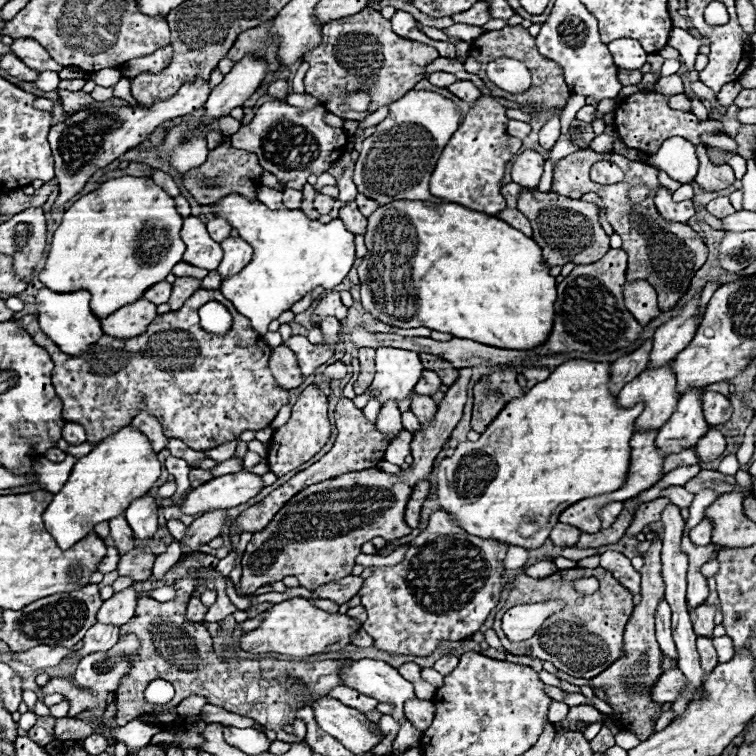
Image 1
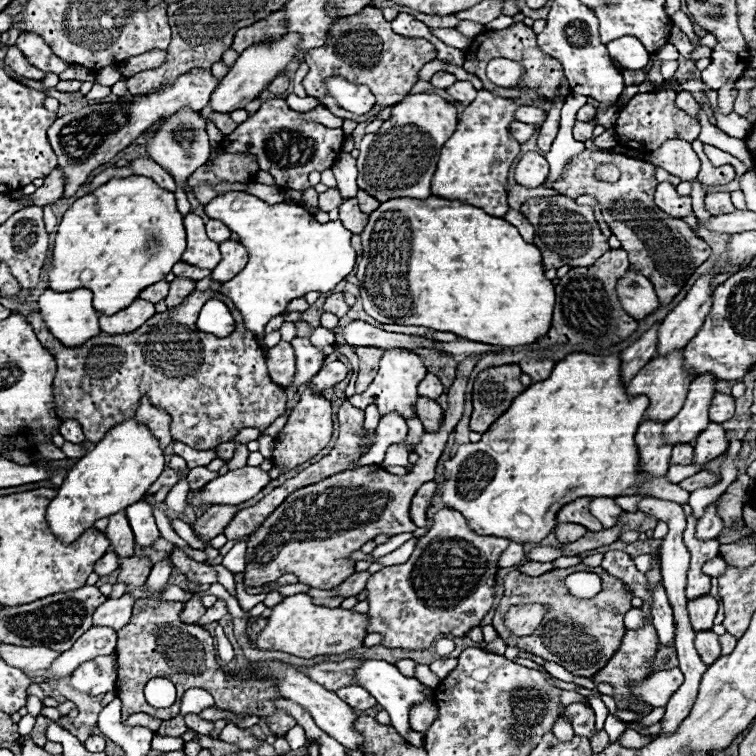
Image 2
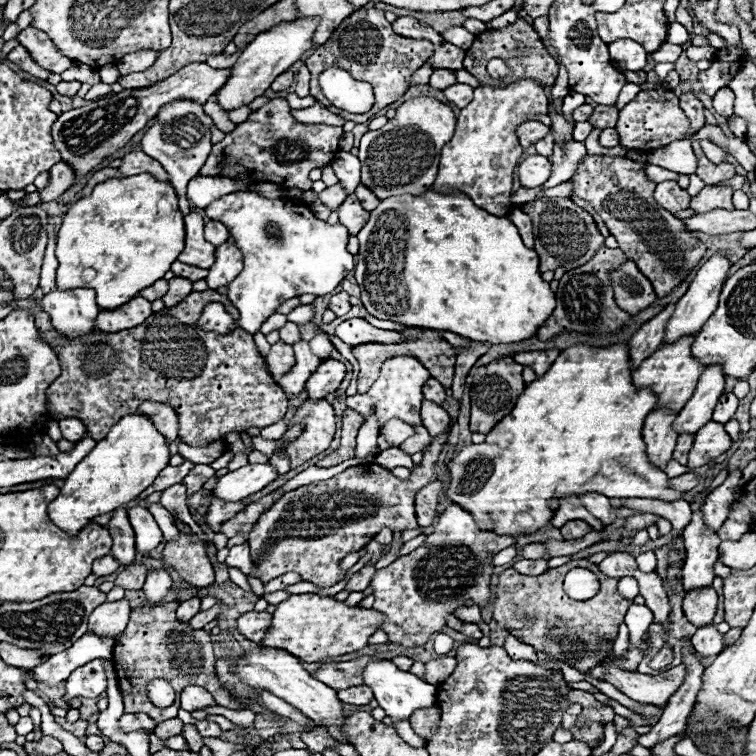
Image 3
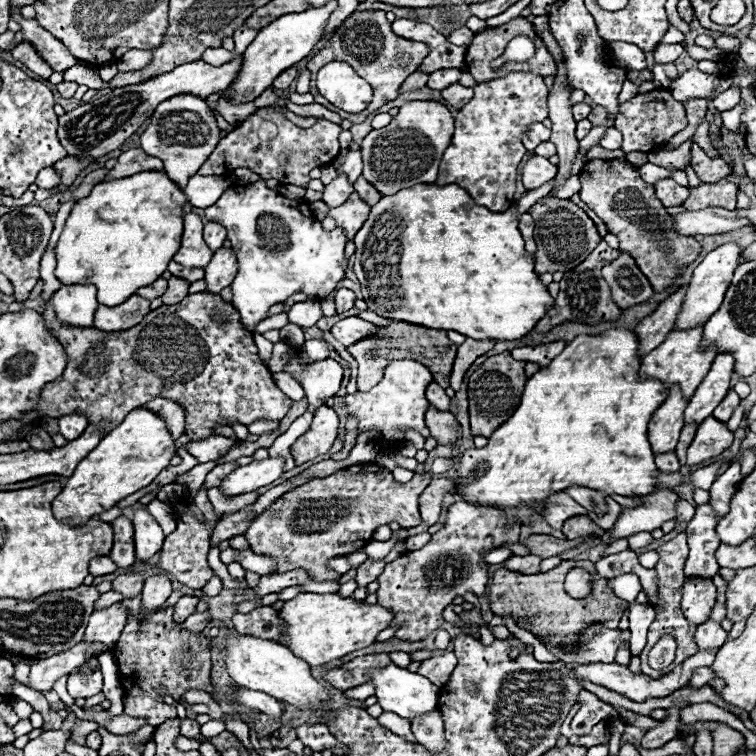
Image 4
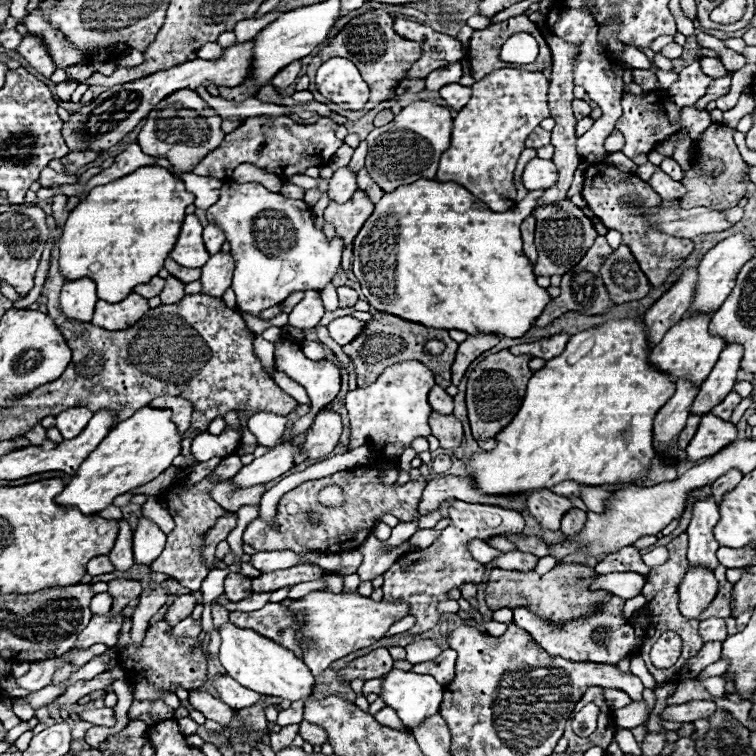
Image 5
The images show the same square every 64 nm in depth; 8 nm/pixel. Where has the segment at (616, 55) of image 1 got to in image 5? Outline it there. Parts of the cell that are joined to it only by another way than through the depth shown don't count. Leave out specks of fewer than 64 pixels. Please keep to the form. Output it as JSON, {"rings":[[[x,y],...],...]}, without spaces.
{"rings":[[[625,46],[619,60],[625,63],[628,68],[640,68],[640,70],[650,70],[652,68],[650,60],[642,54],[642,51],[634,48],[634,46]]]}

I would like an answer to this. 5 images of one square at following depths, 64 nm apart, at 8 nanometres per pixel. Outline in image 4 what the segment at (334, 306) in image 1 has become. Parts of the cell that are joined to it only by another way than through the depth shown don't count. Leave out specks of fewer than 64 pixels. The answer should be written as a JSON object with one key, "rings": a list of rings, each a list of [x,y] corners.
{"rings":[[[340,288],[336,292],[336,312],[346,312],[354,306],[354,300],[356,300],[356,294],[348,288]]]}

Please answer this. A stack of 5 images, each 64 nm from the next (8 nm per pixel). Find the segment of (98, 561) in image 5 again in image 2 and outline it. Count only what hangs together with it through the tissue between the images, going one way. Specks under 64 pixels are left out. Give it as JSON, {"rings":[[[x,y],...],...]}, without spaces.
{"rings":[[[108,550],[108,552],[104,554],[104,558],[94,564],[94,572],[100,574],[100,576],[108,576],[108,574],[112,574],[118,566],[120,566],[120,564],[118,564],[118,556],[114,554],[114,550]]]}

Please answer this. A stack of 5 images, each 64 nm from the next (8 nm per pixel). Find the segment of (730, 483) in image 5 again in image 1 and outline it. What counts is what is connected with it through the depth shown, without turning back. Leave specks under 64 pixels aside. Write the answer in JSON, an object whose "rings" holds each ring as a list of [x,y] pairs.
{"rings":[[[704,518],[698,526],[694,526],[694,528],[690,530],[690,538],[692,538],[692,542],[694,542],[694,544],[704,546],[704,544],[708,544],[708,542],[710,542],[712,532],[714,532],[714,524],[712,524],[708,518]]]}

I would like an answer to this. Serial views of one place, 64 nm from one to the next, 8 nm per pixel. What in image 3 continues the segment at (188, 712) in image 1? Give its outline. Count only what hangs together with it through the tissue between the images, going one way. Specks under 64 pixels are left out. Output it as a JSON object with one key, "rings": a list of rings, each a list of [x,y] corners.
{"rings":[[[186,688],[186,690],[182,692],[180,704],[182,704],[182,708],[188,710],[188,712],[200,710],[200,708],[204,708],[204,706],[216,706],[214,698],[212,698],[204,688]]]}

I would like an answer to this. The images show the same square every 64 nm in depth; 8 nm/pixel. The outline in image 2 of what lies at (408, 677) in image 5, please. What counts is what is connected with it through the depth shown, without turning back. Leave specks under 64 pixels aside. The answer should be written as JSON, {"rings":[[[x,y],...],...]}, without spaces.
{"rings":[[[364,660],[364,664],[356,670],[356,682],[366,688],[376,702],[390,714],[392,726],[400,732],[400,736],[404,736],[410,730],[408,724],[408,710],[416,704],[422,704],[424,700],[432,700],[432,694],[424,694],[422,684],[416,678],[408,678],[404,674],[400,674],[400,670],[384,660]]]}

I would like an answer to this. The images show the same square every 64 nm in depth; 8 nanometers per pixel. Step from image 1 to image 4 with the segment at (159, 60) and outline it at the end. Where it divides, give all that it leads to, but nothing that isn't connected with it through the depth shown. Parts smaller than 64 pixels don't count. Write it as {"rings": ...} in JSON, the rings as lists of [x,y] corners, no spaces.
{"rings":[[[128,50],[118,62],[118,72],[130,72],[130,70],[140,70],[152,60],[152,54],[148,50]]]}

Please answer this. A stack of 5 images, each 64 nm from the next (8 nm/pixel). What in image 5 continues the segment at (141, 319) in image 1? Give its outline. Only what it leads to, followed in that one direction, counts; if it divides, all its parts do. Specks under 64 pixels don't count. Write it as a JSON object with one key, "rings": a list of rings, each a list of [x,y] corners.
{"rings":[[[134,292],[116,304],[98,300],[92,324],[108,328],[108,330],[124,330],[136,324],[148,310],[150,310],[148,300],[142,296],[136,296]]]}

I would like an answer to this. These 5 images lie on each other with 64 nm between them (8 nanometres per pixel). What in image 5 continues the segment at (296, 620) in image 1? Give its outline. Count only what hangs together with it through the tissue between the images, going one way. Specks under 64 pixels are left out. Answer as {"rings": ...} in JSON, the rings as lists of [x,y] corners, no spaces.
{"rings":[[[310,592],[308,596],[296,600],[294,604],[290,604],[290,608],[294,612],[304,610],[306,614],[306,622],[302,624],[302,634],[306,638],[312,638],[314,644],[312,648],[308,648],[304,652],[304,662],[308,664],[308,668],[312,670],[312,674],[316,678],[320,678],[320,674],[338,658],[352,654],[360,648],[366,648],[374,642],[378,642],[392,624],[396,624],[398,620],[406,618],[410,614],[410,606],[406,602],[374,602],[368,596],[360,596],[358,592]]]}

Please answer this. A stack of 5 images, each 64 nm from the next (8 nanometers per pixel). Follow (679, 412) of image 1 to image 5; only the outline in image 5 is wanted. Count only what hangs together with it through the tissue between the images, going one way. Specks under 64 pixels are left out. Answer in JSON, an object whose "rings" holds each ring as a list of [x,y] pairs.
{"rings":[[[728,344],[722,350],[716,366],[708,374],[708,378],[700,384],[700,392],[690,408],[692,414],[708,414],[710,408],[720,404],[720,400],[724,400],[724,396],[728,396],[728,392],[736,384],[742,354],[744,354],[742,344]]]}

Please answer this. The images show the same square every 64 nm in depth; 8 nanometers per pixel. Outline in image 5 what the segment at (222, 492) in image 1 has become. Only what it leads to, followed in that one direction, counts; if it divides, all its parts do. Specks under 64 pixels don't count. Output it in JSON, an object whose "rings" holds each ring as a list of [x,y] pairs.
{"rings":[[[296,440],[282,442],[270,448],[264,456],[256,458],[252,464],[242,466],[240,472],[234,476],[238,488],[248,488],[256,484],[266,484],[294,466],[294,458],[300,452],[300,444]]]}

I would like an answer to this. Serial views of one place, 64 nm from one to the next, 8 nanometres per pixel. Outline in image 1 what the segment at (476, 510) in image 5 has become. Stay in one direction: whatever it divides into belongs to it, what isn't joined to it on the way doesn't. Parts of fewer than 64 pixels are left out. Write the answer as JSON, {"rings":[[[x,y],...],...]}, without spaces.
{"rings":[[[436,510],[430,516],[428,528],[422,530],[420,536],[410,542],[410,550],[400,564],[374,568],[374,574],[364,580],[364,586],[360,588],[358,594],[362,598],[362,606],[366,606],[368,610],[368,620],[362,624],[362,628],[374,638],[376,648],[390,654],[428,656],[440,646],[442,640],[464,640],[466,636],[480,630],[486,616],[496,608],[500,600],[500,590],[506,584],[506,580],[502,578],[504,574],[502,560],[506,548],[508,548],[506,544],[500,544],[496,540],[484,540],[464,532],[464,528],[460,528],[448,512]]]}

